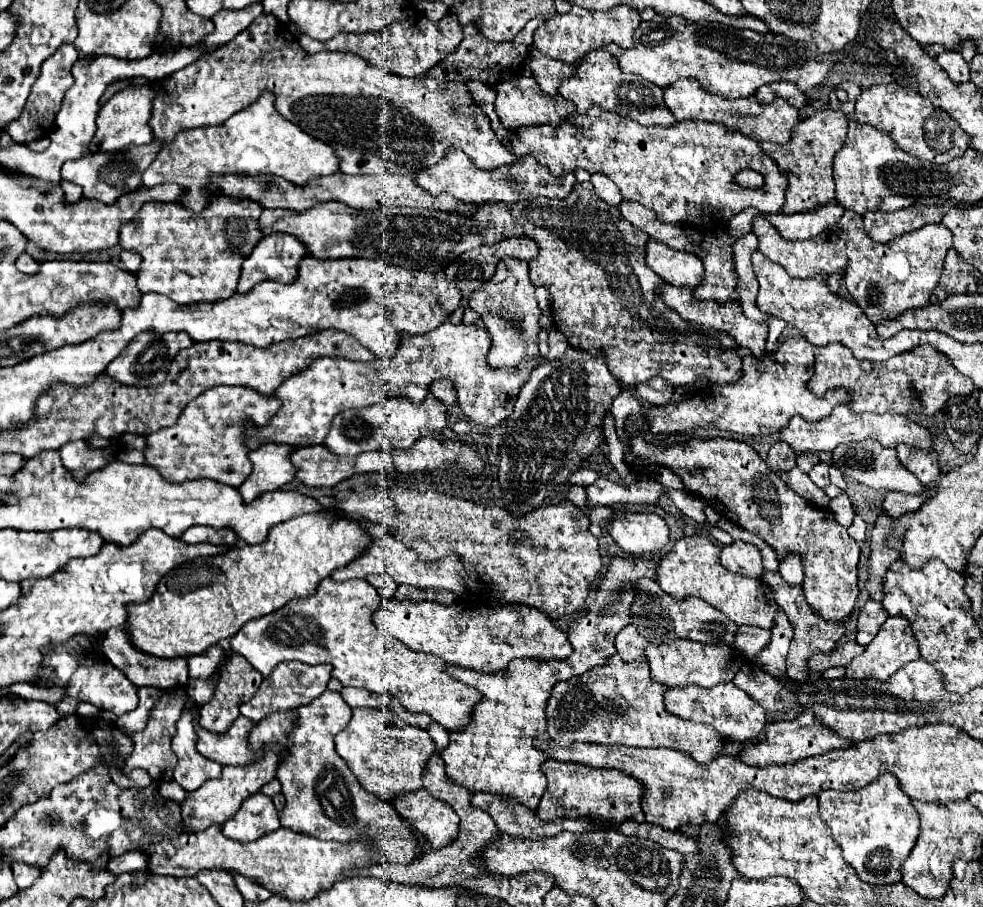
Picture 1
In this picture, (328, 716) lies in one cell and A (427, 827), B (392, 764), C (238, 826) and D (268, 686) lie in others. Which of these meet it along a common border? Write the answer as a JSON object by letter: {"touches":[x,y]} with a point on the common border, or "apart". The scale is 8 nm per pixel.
{"A":{"touches":[398,814]},"B":{"touches":[350,768]},"C":{"touches":[279,819]},"D":{"touches":[312,700]}}

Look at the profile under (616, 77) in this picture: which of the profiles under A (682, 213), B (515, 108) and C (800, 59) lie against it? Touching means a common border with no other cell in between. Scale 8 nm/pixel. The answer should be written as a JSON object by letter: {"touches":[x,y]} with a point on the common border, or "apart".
{"A":{"touches":[625,116]},"B":{"touches":[569,100]},"C":{"touches":[630,72]}}

